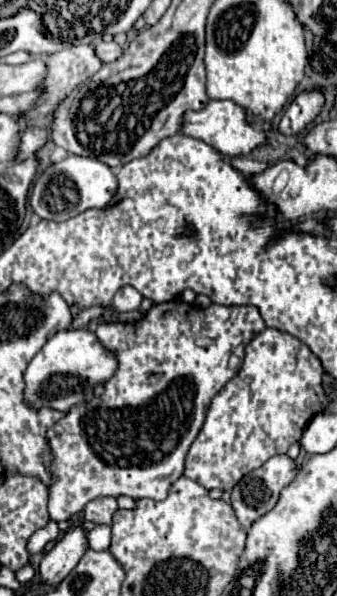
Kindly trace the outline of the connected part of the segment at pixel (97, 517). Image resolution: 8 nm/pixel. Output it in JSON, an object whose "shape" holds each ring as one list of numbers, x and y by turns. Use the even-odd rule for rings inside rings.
{"shape":[[102,497,102,499,94,499,90,501,90,505,86,505,84,509,84,519,92,521,96,525,112,525,112,519,118,511,118,503,114,497]]}

